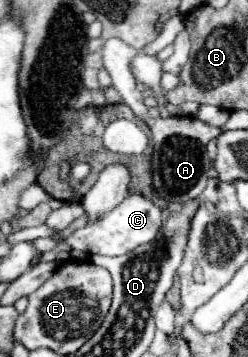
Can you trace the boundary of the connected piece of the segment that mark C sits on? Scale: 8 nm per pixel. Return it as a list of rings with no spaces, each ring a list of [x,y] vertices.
[[[130,192],[122,204],[118,204],[112,212],[106,212],[104,216],[98,216],[96,220],[88,222],[86,226],[78,228],[76,232],[72,232],[70,236],[62,238],[58,236],[62,242],[66,242],[68,246],[72,246],[74,250],[86,252],[86,254],[102,254],[102,256],[122,256],[124,252],[130,252],[134,248],[138,248],[140,244],[150,242],[158,228],[162,224],[162,210],[146,196]]]

